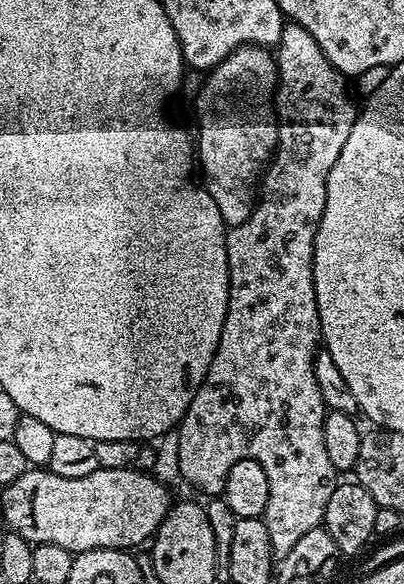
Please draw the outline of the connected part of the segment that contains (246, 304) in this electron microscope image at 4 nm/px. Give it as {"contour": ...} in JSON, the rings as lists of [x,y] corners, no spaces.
{"contour":[[[286,22],[281,31],[279,42],[275,46],[275,59],[277,62],[277,90],[275,93],[275,115],[280,127],[277,129],[277,146],[275,155],[268,165],[263,176],[263,187],[259,192],[259,199],[253,205],[253,213],[247,218],[247,222],[234,224],[228,229],[225,245],[227,246],[227,262],[229,263],[229,301],[227,302],[227,318],[223,322],[223,330],[219,338],[219,346],[215,350],[215,358],[211,358],[211,366],[205,375],[205,381],[199,386],[195,398],[191,398],[189,409],[185,411],[185,417],[181,419],[176,429],[179,438],[179,470],[181,480],[189,483],[191,487],[206,492],[206,497],[217,498],[224,493],[227,470],[235,466],[240,460],[254,460],[263,466],[267,473],[267,506],[265,507],[264,521],[267,526],[267,534],[271,536],[271,546],[274,557],[280,558],[307,534],[307,530],[315,530],[322,527],[325,519],[325,507],[331,499],[331,494],[338,486],[339,473],[334,470],[331,461],[327,458],[327,450],[324,449],[324,420],[327,413],[323,394],[319,394],[319,386],[315,383],[315,366],[313,360],[319,351],[321,327],[319,326],[319,310],[315,302],[315,278],[313,277],[313,247],[315,246],[315,234],[319,222],[323,218],[323,206],[327,202],[327,178],[331,174],[331,166],[335,166],[335,158],[343,150],[347,143],[347,134],[351,134],[351,126],[355,126],[359,104],[353,101],[349,93],[350,81],[323,54],[319,42],[303,30],[303,26]]]}

